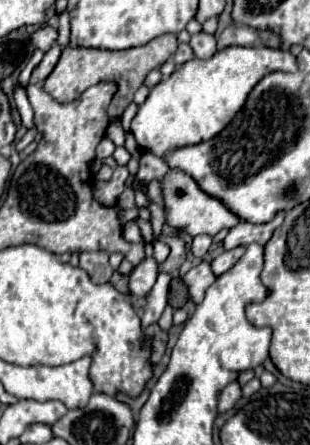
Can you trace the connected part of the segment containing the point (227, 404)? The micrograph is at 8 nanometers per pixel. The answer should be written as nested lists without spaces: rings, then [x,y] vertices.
[[[231,381],[219,395],[219,411],[231,409],[239,397],[241,397],[241,387],[237,381]]]

